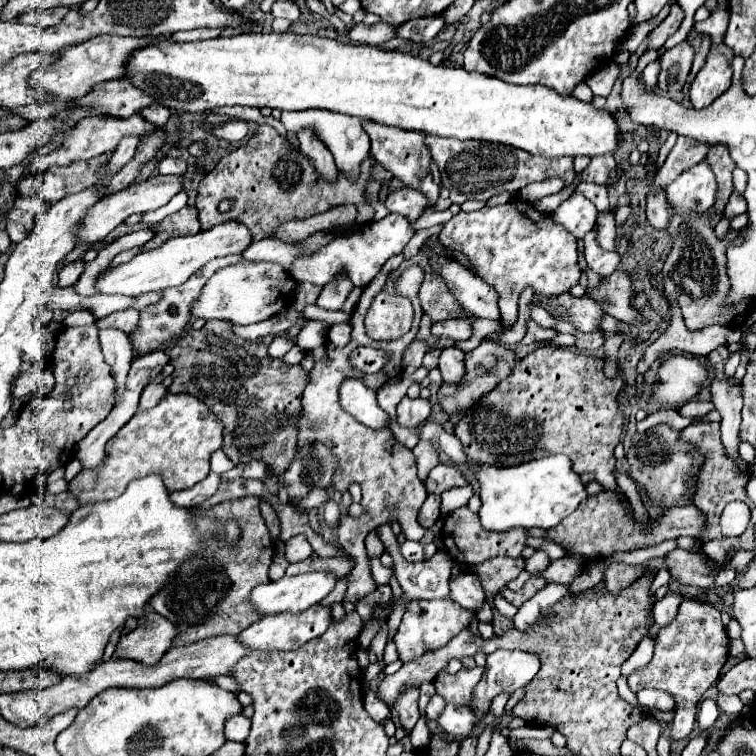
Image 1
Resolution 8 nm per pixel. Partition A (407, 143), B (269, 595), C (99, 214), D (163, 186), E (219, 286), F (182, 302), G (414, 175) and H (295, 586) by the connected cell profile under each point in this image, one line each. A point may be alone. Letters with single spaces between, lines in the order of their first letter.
A G
B H
C D
E
F

